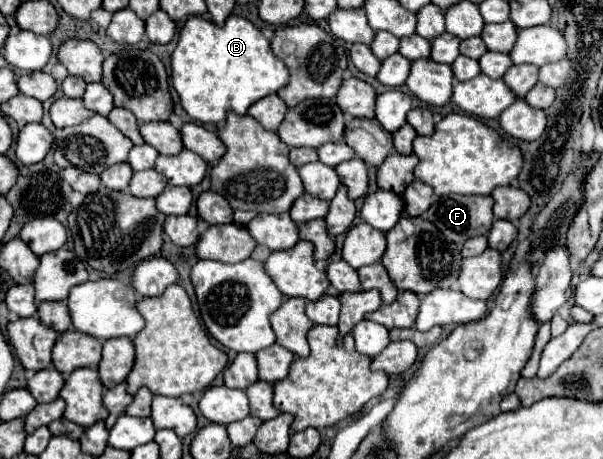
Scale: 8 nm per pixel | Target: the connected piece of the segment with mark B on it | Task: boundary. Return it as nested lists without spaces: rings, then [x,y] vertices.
[[[193,16],[189,18],[179,34],[179,44],[171,56],[173,68],[173,88],[179,92],[181,104],[191,118],[199,118],[199,122],[215,122],[207,118],[217,118],[223,122],[227,112],[233,110],[237,114],[247,114],[249,106],[267,94],[275,94],[289,82],[289,70],[281,58],[273,56],[269,40],[261,34],[261,30],[241,16],[229,16],[225,26],[215,26],[211,20]]]

